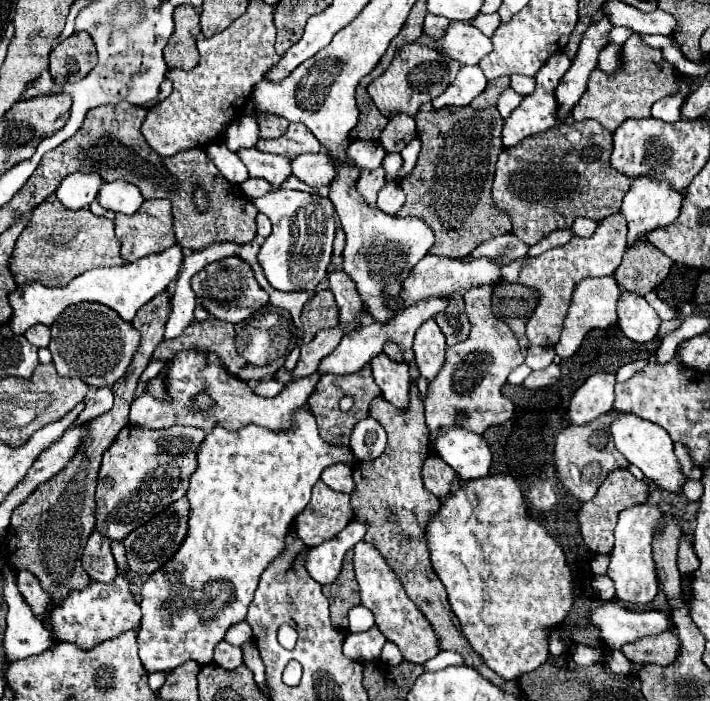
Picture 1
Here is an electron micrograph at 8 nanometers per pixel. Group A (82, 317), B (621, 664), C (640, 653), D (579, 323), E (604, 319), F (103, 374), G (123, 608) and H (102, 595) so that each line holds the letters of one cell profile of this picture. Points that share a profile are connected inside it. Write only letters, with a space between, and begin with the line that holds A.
A F
B
C
D E
G H

